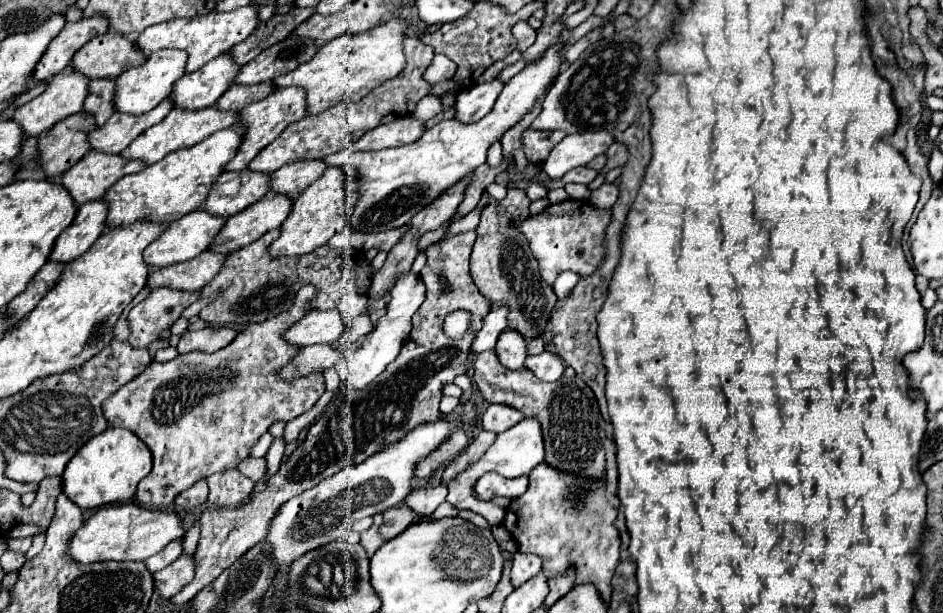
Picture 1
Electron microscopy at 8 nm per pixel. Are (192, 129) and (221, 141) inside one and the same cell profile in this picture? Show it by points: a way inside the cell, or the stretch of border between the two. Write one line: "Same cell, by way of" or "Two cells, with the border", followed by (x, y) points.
Two cells, with the border (164, 157), (182, 148), (194, 147), (194, 144), (202, 143), (202, 140), (214, 135), (214, 132), (222, 131), (239, 123)

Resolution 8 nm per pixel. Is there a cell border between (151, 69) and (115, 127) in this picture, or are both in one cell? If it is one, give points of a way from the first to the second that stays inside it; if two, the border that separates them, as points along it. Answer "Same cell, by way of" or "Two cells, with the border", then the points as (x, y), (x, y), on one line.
Two cells, with the border (115, 111), (126, 113), (127, 115), (142, 115), (158, 106), (158, 104), (161, 104), (166, 98), (171, 97)

